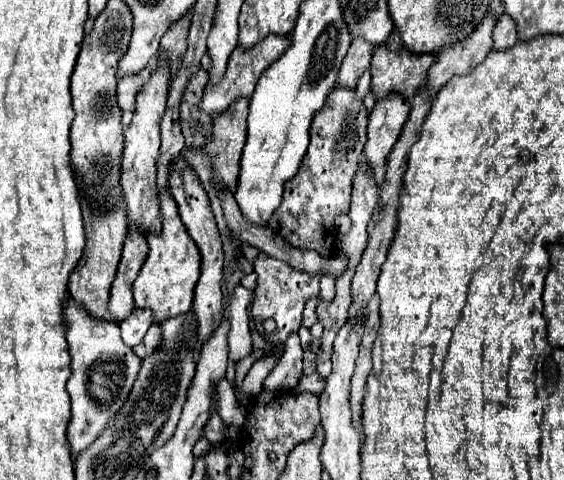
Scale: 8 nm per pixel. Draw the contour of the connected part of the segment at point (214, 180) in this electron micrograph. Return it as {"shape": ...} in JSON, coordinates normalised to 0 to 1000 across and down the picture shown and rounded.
{"shape":[[[420,204],[410,225],[402,225],[395,233],[395,242],[385,242],[378,246],[378,288],[367,292],[367,300],[353,313],[328,313],[324,317],[324,329],[335,338],[335,346],[349,358],[353,375],[360,379],[371,413],[374,413],[374,433],[378,433],[378,446],[381,446],[381,458],[385,458],[385,471],[388,471],[388,483],[395,492],[395,525],[399,525],[399,550],[406,550],[413,542],[413,533],[420,529],[424,513],[417,504],[410,504],[402,496],[402,488],[410,483],[399,467],[399,454],[395,454],[395,442],[388,433],[388,396],[395,392],[406,392],[406,396],[417,396],[420,388],[420,367],[424,367],[424,329],[427,329],[427,313],[434,304],[434,288],[438,288],[438,217],[441,217],[441,204]]]}

